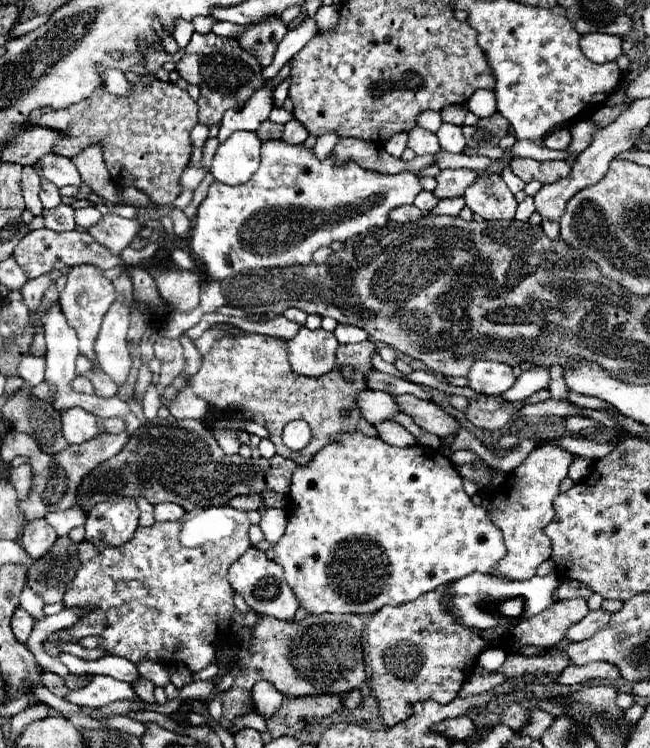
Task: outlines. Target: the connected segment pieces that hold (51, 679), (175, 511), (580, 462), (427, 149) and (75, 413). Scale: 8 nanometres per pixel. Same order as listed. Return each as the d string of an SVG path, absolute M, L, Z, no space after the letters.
M43 673L43 675L41 675L41 683L43 683L51 693L55 693L55 695L65 697L65 695L69 693L69 689L63 685L63 679L61 679L59 675L55 675L55 673Z
M175 503L155 505L155 521L177 521L185 515L185 511Z
M575 457L573 465L569 467L569 479L573 483L581 483L585 479L585 475L589 475L589 467L591 467L591 461L585 459L585 457Z
M415 127L413 131L409 131L407 147L413 149L415 155L435 155L441 149L437 135L421 127Z
M71 407L63 413L63 435L69 443L85 443L99 435L97 417L81 407Z

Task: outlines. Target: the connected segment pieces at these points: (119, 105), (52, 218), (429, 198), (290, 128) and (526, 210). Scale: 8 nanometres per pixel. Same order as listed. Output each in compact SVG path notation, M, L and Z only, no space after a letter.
M131 83L131 89L131 95L121 97L99 87L73 107L37 109L31 115L31 127L59 131L63 137L53 145L53 153L69 159L91 145L101 145L105 167L117 187L135 187L155 205L171 205L183 191L181 175L193 149L189 133L197 125L197 103L175 83Z
M57 205L55 209L43 209L41 217L45 219L45 227L51 231L73 231L75 219L73 219L73 207L69 205Z
M421 191L415 197L415 207L419 207L421 211L431 211L437 207L437 203L439 203L439 199L433 195L433 191Z
M291 119L289 123L285 123L285 131L283 131L285 143L303 143L307 137L309 137L309 133L299 121Z
M525 197L525 199L519 203L519 207L517 207L515 219L517 219L517 221L527 221L527 219L533 215L533 211L535 211L533 197Z

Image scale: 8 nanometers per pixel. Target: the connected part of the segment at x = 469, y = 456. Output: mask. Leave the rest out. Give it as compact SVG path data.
M455 451L455 453L451 455L451 461L453 461L455 465L465 465L465 463L479 461L479 457L477 457L475 453L471 453L471 451Z

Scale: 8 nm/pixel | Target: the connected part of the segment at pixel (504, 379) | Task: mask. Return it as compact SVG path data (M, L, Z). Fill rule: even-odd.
M477 361L467 375L467 387L475 393L505 393L513 383L511 367L499 361Z

